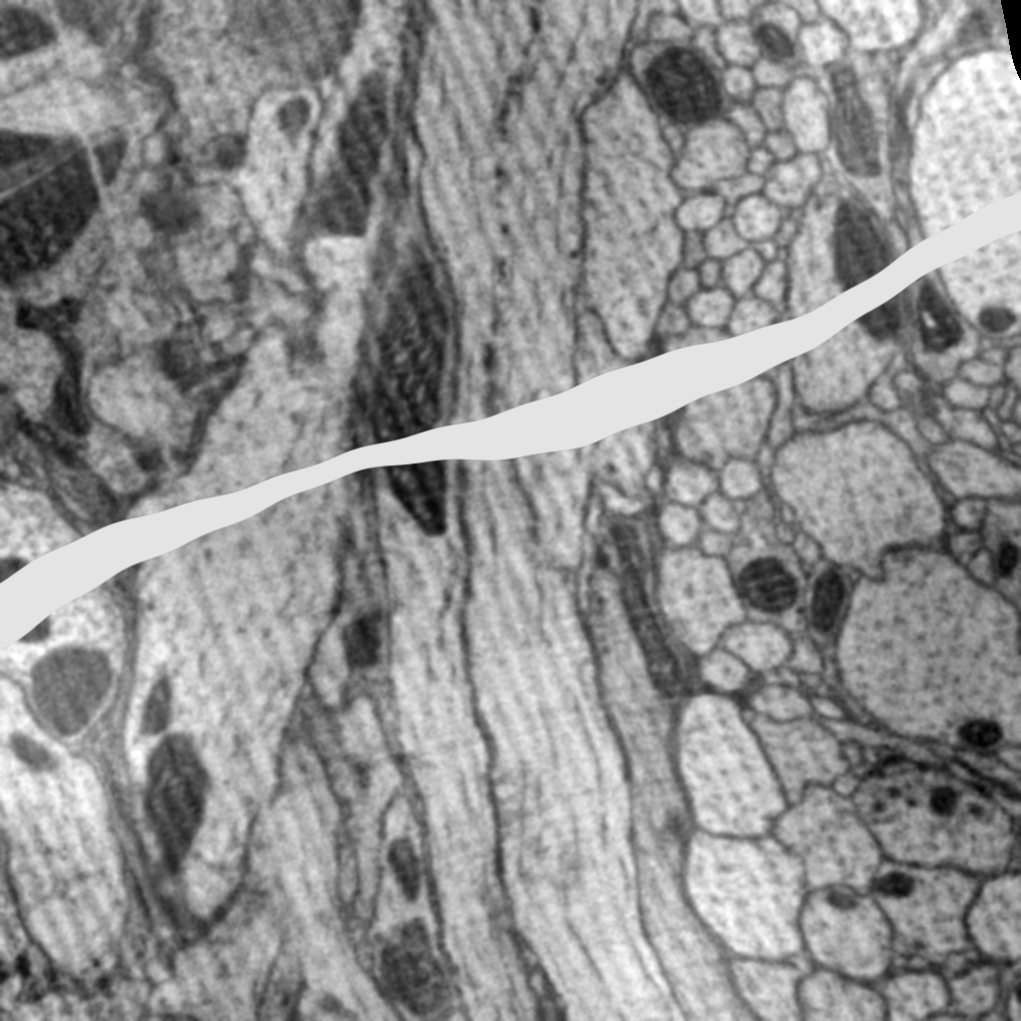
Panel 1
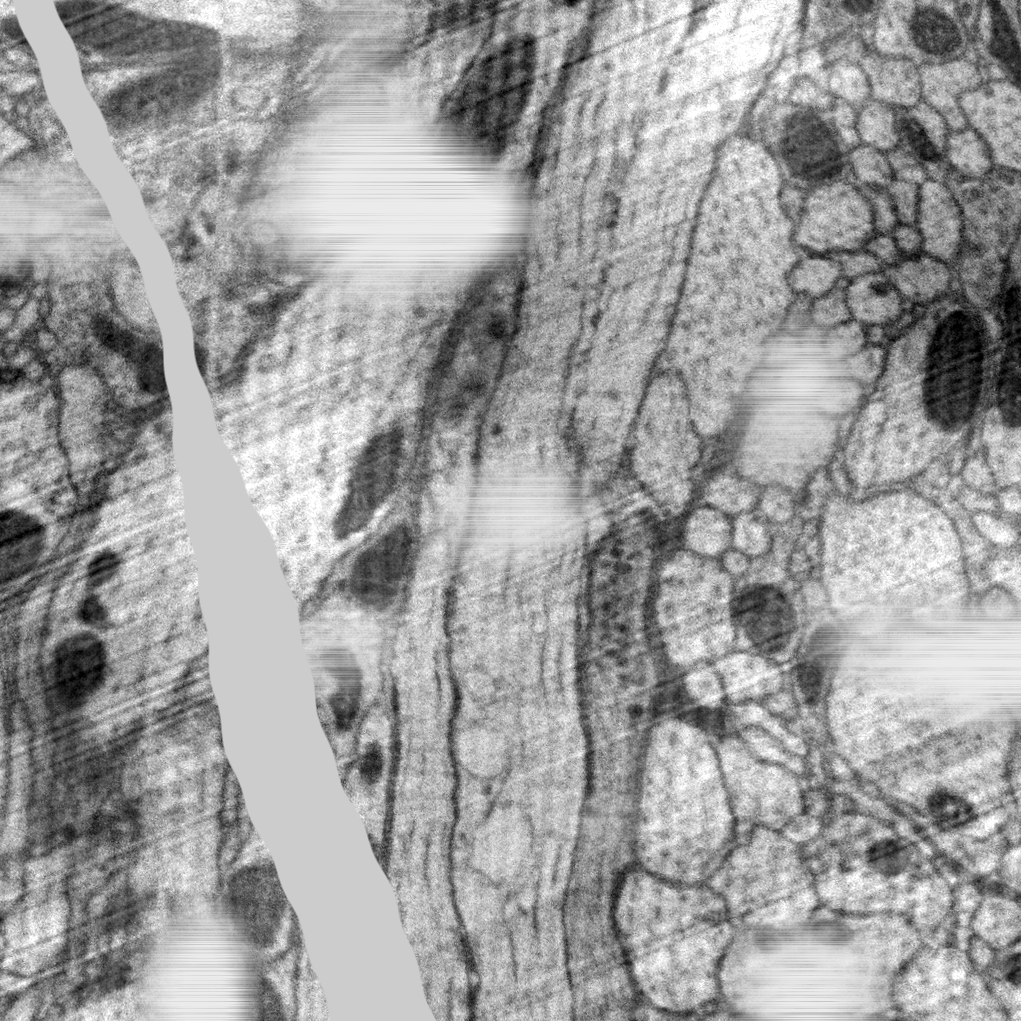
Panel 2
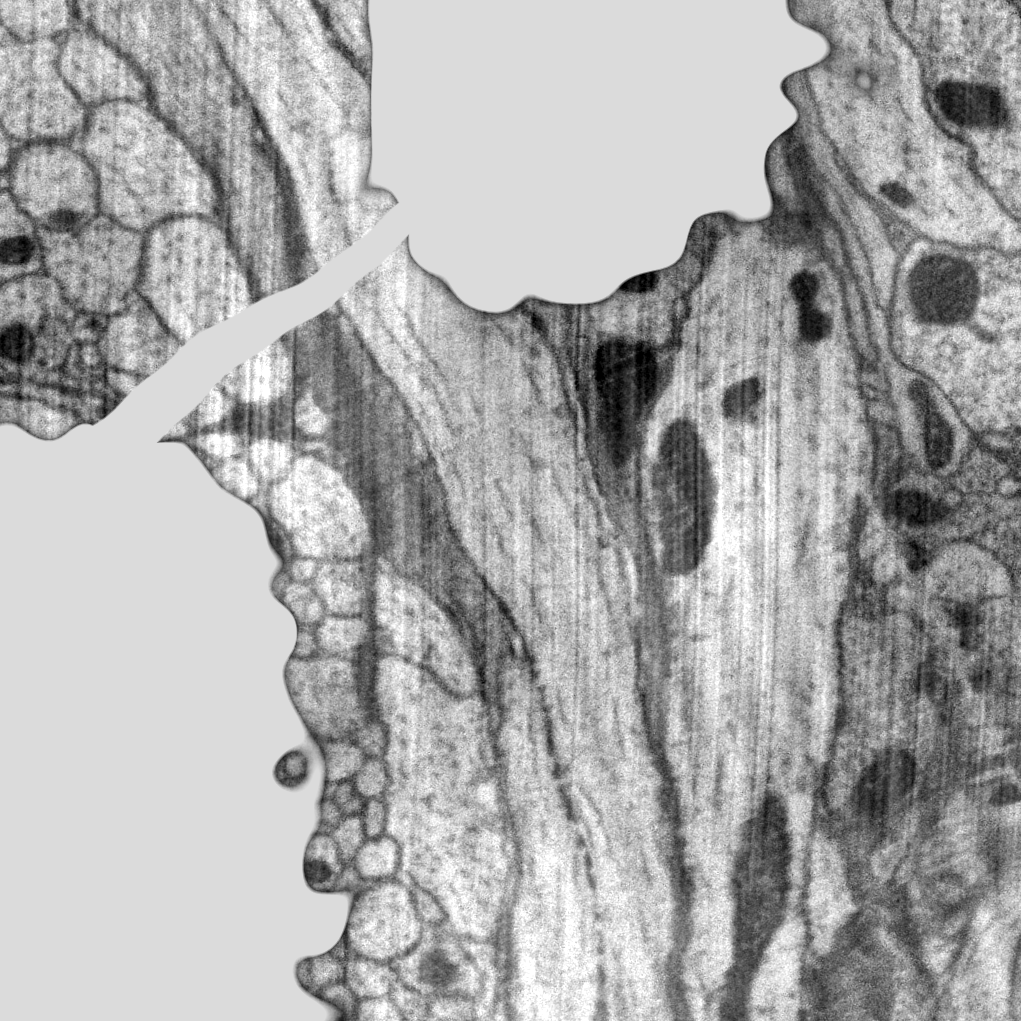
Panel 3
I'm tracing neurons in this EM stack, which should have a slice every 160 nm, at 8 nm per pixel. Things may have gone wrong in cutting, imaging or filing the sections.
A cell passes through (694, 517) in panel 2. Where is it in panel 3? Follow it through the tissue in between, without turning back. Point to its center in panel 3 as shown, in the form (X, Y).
(340, 587)

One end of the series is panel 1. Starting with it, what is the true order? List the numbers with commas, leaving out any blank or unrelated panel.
1, 2, 3

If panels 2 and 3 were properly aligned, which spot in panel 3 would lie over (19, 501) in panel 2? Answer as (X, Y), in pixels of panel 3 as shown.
(947, 335)

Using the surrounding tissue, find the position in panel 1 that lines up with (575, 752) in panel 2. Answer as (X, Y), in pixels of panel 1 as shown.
(620, 756)

